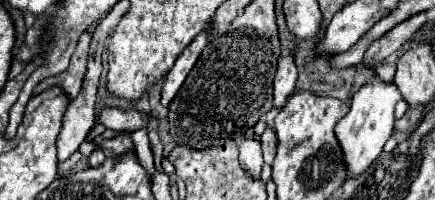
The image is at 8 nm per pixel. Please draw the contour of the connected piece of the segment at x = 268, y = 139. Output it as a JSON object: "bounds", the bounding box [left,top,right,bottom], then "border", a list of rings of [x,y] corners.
{"bounds":[260,129,276,163],"border":[[[266,129],[260,137],[260,143],[262,143],[262,153],[264,153],[264,163],[272,163],[274,161],[274,155],[276,155],[276,133],[274,129]]]}

